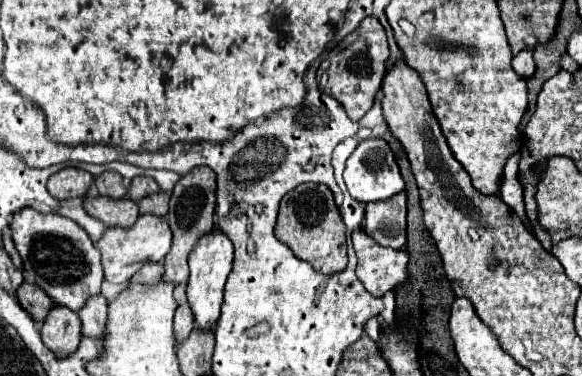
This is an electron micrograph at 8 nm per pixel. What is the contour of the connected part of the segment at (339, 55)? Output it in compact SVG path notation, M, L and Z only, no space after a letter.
M365 17L359 29L349 33L341 41L341 45L337 45L329 53L325 61L325 73L329 75L329 81L323 87L323 91L335 97L345 107L351 121L359 121L373 107L375 93L381 89L383 77L387 73L387 67L385 67L387 59L389 59L389 45L387 45L385 29L379 23L379 19L373 19L373 17Z

